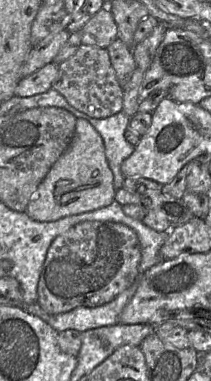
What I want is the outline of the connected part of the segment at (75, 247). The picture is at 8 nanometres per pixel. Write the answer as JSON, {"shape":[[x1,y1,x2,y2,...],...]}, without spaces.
{"shape":[[110,221,77,223,50,244,37,286,37,302,49,314,104,305,133,284,140,260,140,242,130,227]]}

